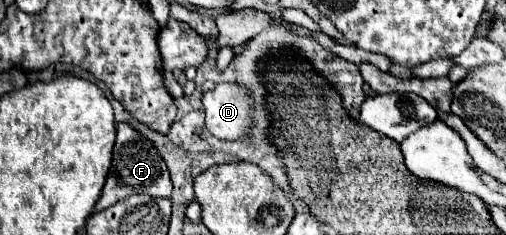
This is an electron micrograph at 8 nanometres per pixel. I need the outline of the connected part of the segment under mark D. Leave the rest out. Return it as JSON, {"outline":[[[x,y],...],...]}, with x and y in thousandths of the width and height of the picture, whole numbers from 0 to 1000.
{"outline":[[[431,353],[427,379],[399,413],[407,472],[407,540],[431,591],[474,591],[490,566],[494,413],[466,353]]]}

